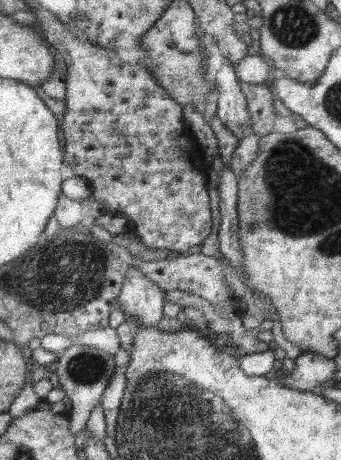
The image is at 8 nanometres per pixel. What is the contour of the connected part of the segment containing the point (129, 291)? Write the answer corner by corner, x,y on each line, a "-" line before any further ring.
131,265
117,297
124,320
141,327
154,327
162,319
164,292

